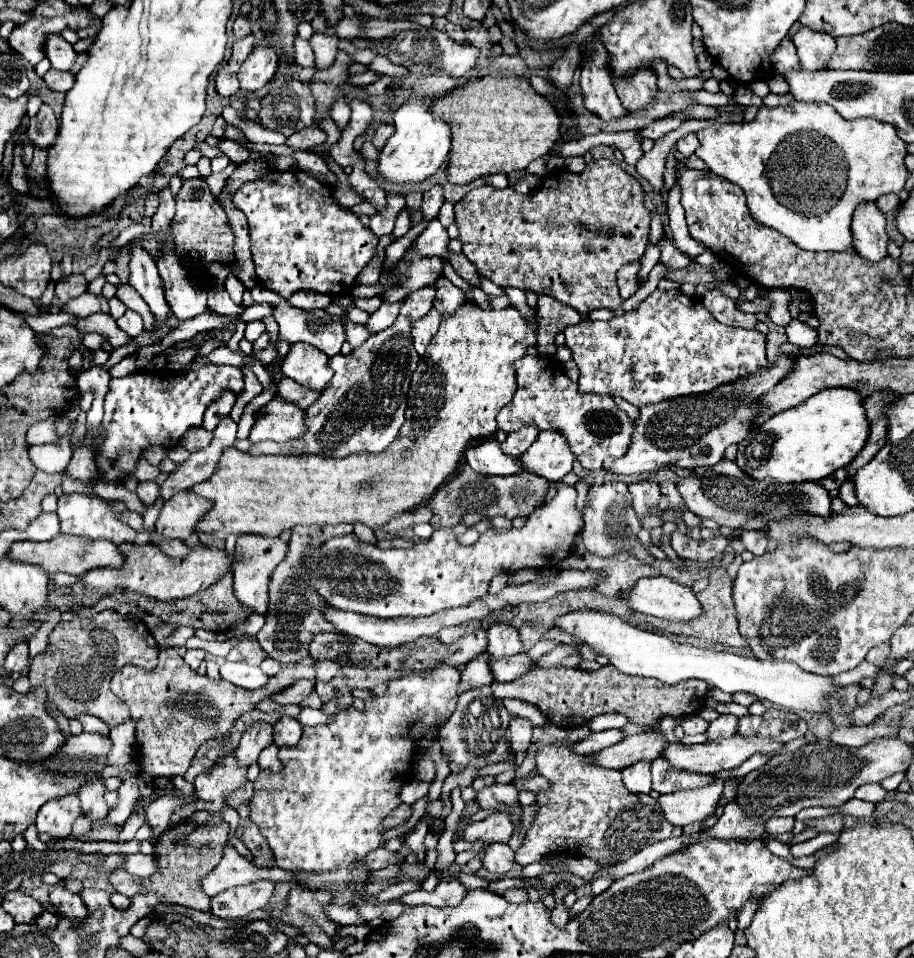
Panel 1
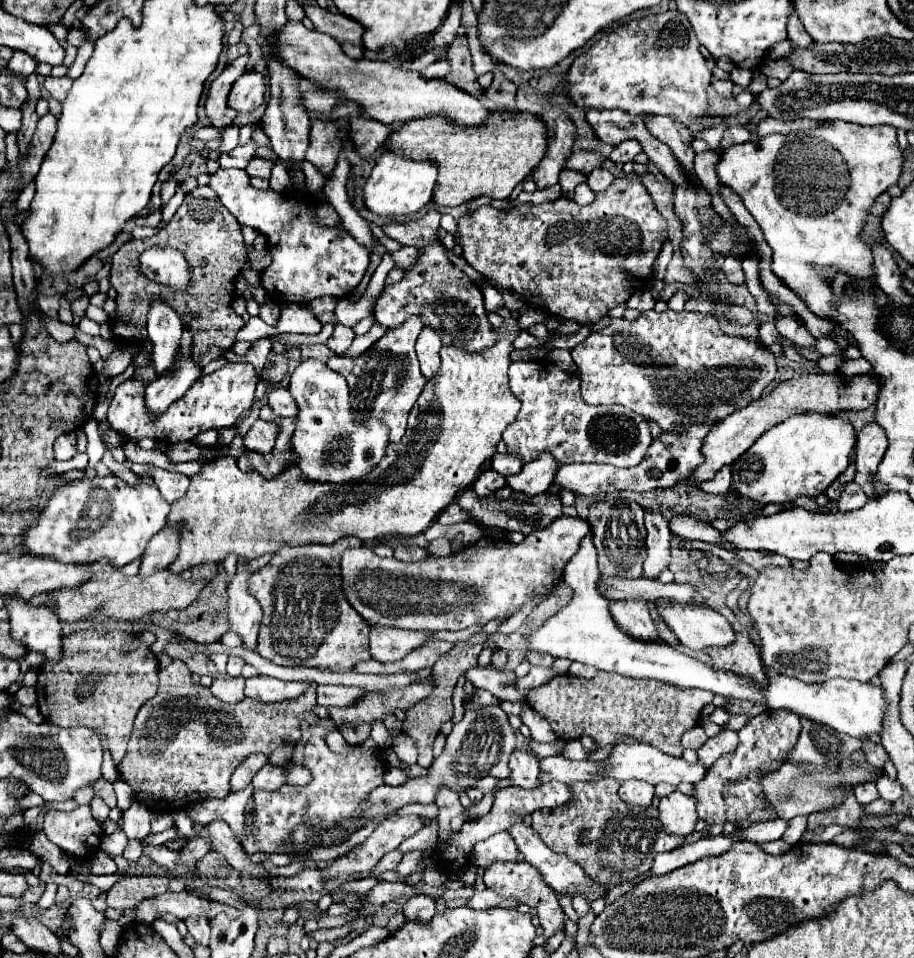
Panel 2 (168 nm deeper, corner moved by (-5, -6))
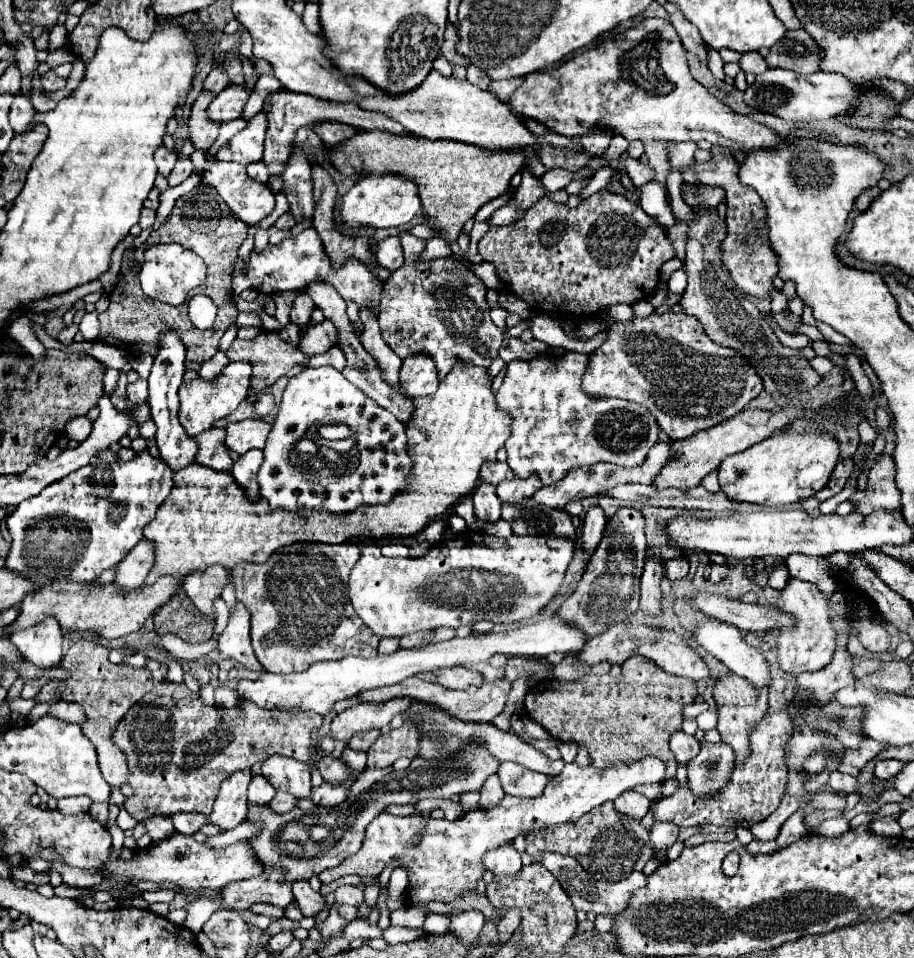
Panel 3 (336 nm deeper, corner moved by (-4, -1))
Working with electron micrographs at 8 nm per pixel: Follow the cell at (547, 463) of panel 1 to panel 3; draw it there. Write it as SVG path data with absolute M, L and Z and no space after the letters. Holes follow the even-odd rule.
M513 477L511 481L503 481L503 485L497 485L497 497L501 503L519 503L521 499L533 497L535 491L543 487L539 477L529 477L529 479L519 479Z

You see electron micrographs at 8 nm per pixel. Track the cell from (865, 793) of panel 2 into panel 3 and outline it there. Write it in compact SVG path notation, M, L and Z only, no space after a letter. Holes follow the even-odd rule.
M833 771L827 781L827 787L835 793L853 793L855 785L857 785L857 779L853 775L845 775L841 771Z

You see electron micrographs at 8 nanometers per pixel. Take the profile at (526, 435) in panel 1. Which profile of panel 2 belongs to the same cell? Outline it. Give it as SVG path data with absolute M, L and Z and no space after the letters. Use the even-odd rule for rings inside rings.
M506 452L506 454L496 454L492 458L492 464L490 464L494 470L498 470L500 474L504 476L510 476L510 474L516 474L520 472L522 468L522 458L516 454L516 452Z

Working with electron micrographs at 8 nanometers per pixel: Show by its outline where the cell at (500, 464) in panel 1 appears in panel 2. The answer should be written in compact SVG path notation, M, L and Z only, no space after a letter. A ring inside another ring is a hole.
M488 468L488 470L482 470L478 474L478 478L476 478L476 482L472 486L474 486L474 490L476 490L478 496L488 496L490 492L506 486L506 476L502 476L500 472Z

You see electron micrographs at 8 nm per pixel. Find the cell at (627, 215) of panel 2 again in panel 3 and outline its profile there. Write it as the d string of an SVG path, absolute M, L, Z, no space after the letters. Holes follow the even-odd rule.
M599 191L581 201L575 209L543 197L523 215L523 219L507 227L493 225L479 241L479 253L485 261L495 265L499 279L507 283L519 299L527 301L533 309L558 314L561 320L568 315L576 319L592 317L615 303L633 305L639 299L649 299L659 285L661 265L675 257L675 249L665 231L657 227L639 205L611 191ZM560 309L571 312L563 315Z

